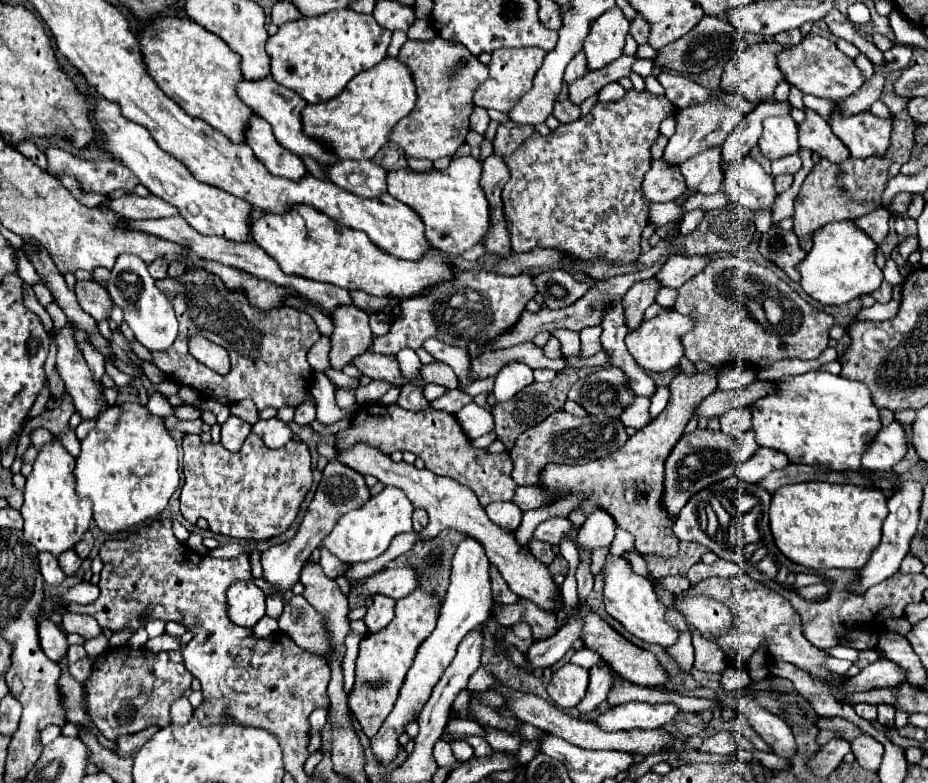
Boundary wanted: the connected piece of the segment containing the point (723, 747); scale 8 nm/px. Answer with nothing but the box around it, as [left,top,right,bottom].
[698,732,738,756]

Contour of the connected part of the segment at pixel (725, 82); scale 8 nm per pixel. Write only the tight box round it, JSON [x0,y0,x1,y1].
[722,40,788,102]

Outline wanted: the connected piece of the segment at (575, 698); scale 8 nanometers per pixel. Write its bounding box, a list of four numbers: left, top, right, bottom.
[548,664,588,708]

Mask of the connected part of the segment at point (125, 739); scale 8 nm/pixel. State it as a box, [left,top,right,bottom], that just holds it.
[116,726,158,758]

